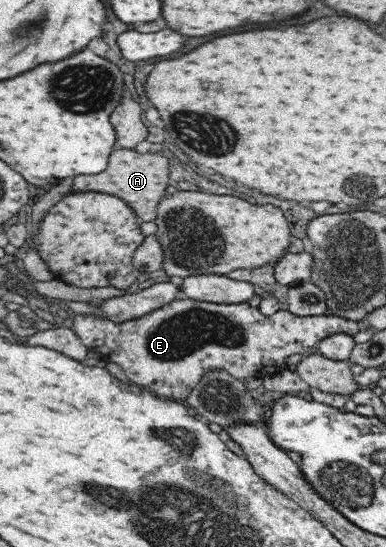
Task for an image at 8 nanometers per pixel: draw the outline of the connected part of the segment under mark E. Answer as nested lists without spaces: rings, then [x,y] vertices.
[[[187,297],[154,310],[121,323],[95,315],[76,315],[69,327],[89,350],[120,365],[131,383],[175,400],[184,400],[207,371],[222,369],[239,380],[262,378],[286,369],[289,355],[307,355],[325,337],[336,333],[354,337],[363,327],[363,323],[331,314],[300,317],[279,310],[268,317],[247,302],[216,304]]]

